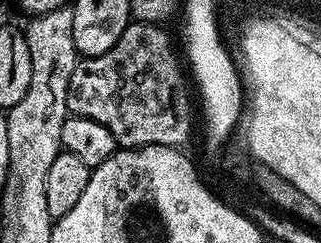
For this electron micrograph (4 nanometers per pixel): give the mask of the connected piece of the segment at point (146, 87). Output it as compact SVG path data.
M133 21L123 31L123 35L119 35L111 51L103 51L103 55L98 57L81 57L71 75L71 83L67 83L67 107L70 114L103 123L103 127L115 135L118 146L126 149L141 149L145 145L185 147L193 133L193 105L189 102L191 85L182 58L177 58L173 41L163 30L161 25Z

